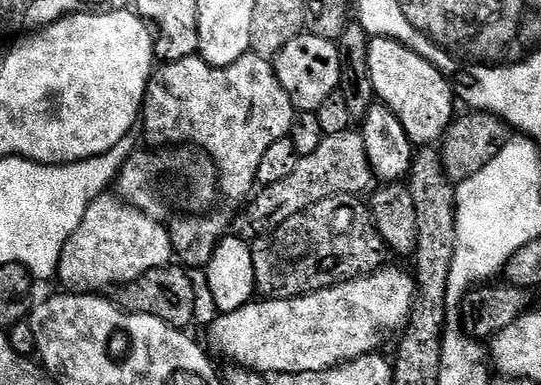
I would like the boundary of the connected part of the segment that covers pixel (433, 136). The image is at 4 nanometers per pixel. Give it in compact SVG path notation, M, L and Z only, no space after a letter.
M371 37L368 72L372 76L377 101L398 117L406 137L415 147L430 148L443 141L456 117L451 79L397 38Z

